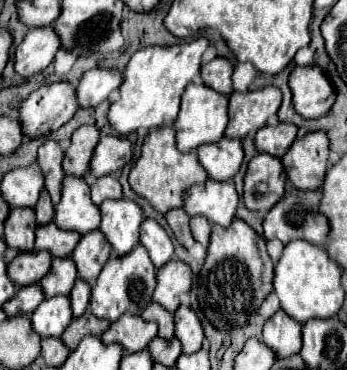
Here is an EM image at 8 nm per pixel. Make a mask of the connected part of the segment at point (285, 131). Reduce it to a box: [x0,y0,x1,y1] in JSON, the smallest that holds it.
[256,122,298,158]

